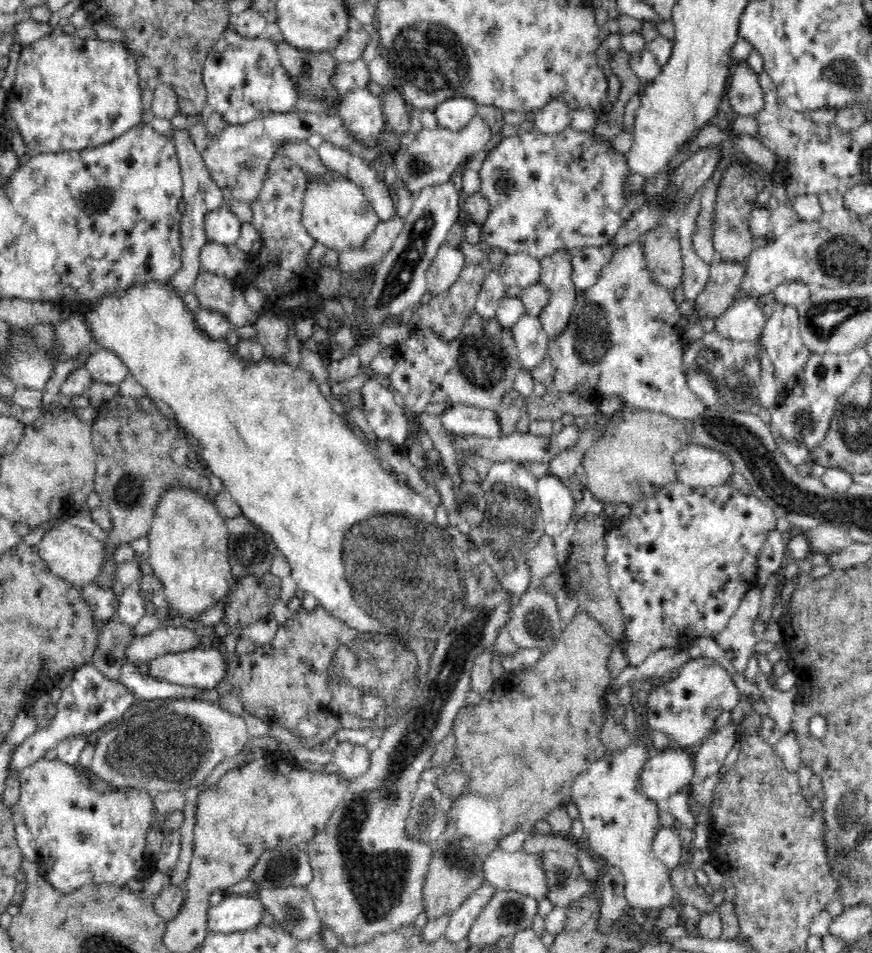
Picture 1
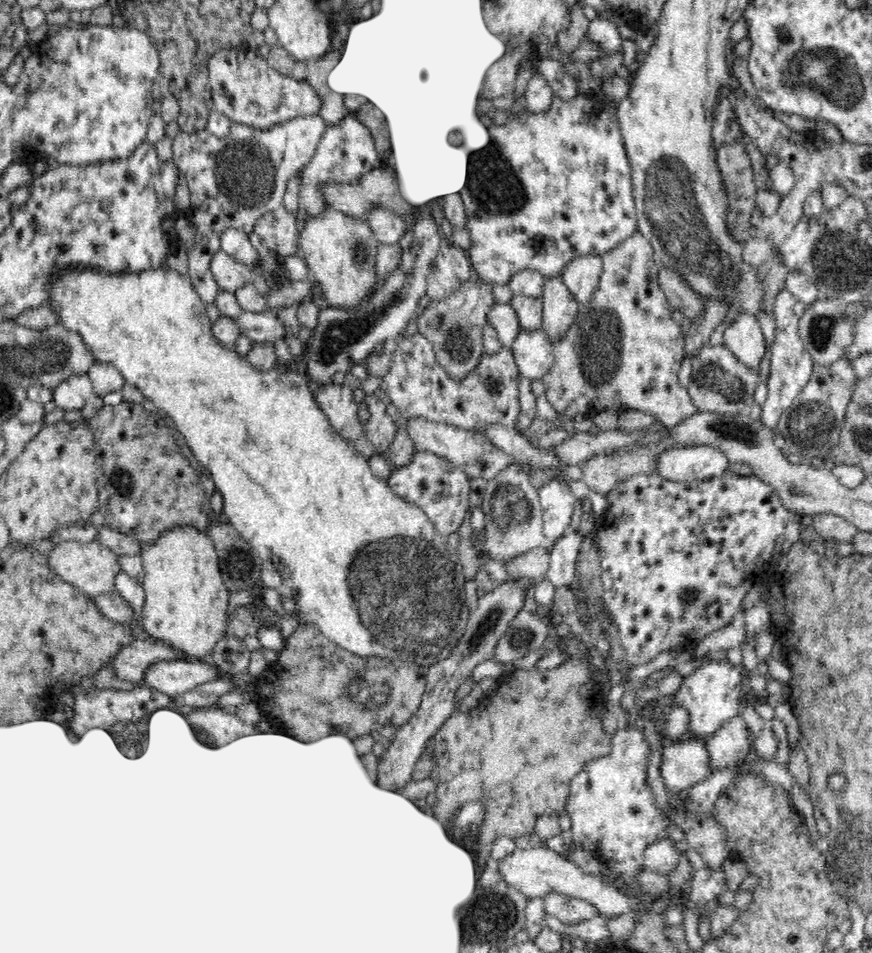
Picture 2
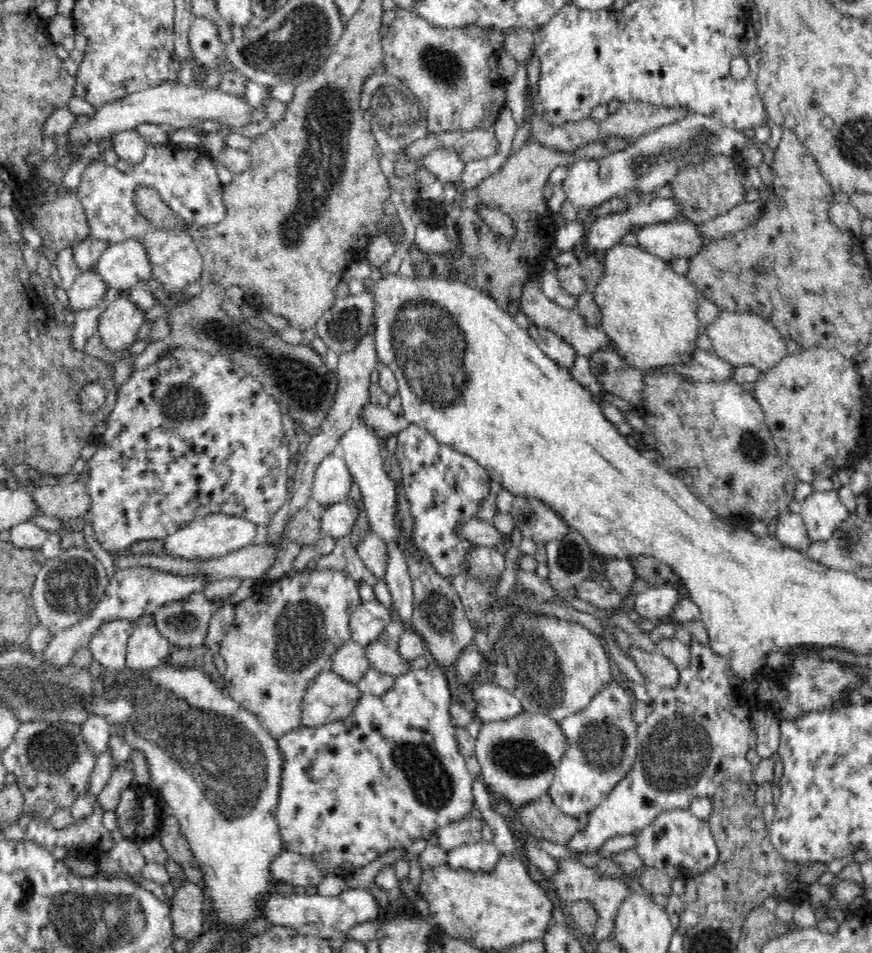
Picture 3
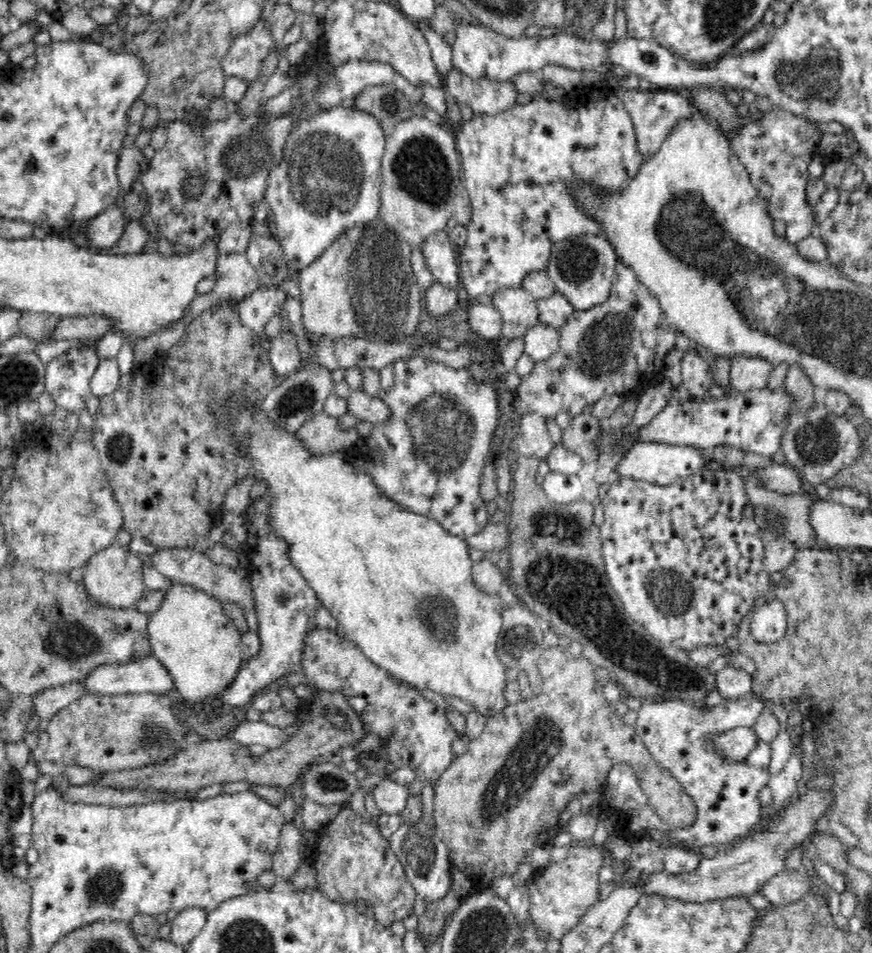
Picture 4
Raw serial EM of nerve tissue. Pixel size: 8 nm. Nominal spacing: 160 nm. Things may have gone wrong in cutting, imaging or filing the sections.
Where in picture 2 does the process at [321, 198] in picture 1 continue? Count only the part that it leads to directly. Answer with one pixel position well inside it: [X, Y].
[339, 249]

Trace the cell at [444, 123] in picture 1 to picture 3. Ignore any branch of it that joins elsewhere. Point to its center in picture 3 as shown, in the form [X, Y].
[478, 855]

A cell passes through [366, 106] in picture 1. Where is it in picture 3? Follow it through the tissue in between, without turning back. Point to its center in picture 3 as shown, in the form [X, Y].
[602, 739]

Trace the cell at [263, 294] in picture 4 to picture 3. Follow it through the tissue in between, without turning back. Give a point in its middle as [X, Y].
[660, 601]

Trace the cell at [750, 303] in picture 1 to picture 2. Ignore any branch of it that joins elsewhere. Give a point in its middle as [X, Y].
[744, 336]

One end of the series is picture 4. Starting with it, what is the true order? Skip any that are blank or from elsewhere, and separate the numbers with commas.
4, 3, 2, 1

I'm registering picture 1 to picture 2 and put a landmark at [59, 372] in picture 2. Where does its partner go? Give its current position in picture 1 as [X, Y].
[55, 365]

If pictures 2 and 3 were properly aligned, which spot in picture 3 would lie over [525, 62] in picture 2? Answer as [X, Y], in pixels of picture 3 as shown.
[401, 887]

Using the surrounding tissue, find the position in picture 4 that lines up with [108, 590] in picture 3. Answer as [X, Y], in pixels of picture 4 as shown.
[774, 424]

